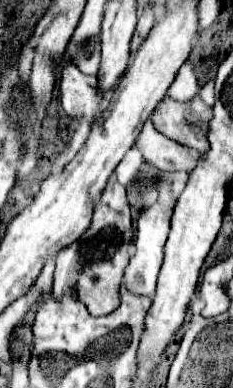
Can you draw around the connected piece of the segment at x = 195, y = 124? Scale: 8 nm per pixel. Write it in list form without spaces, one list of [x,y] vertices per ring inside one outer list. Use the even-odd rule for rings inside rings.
[[[164,99],[150,119],[162,135],[186,147],[192,147],[198,153],[206,153],[206,149],[210,147],[208,123],[212,117],[212,107],[206,105],[202,99],[200,99],[200,113],[194,113],[194,107],[198,107],[196,101],[180,103],[180,101]]]

